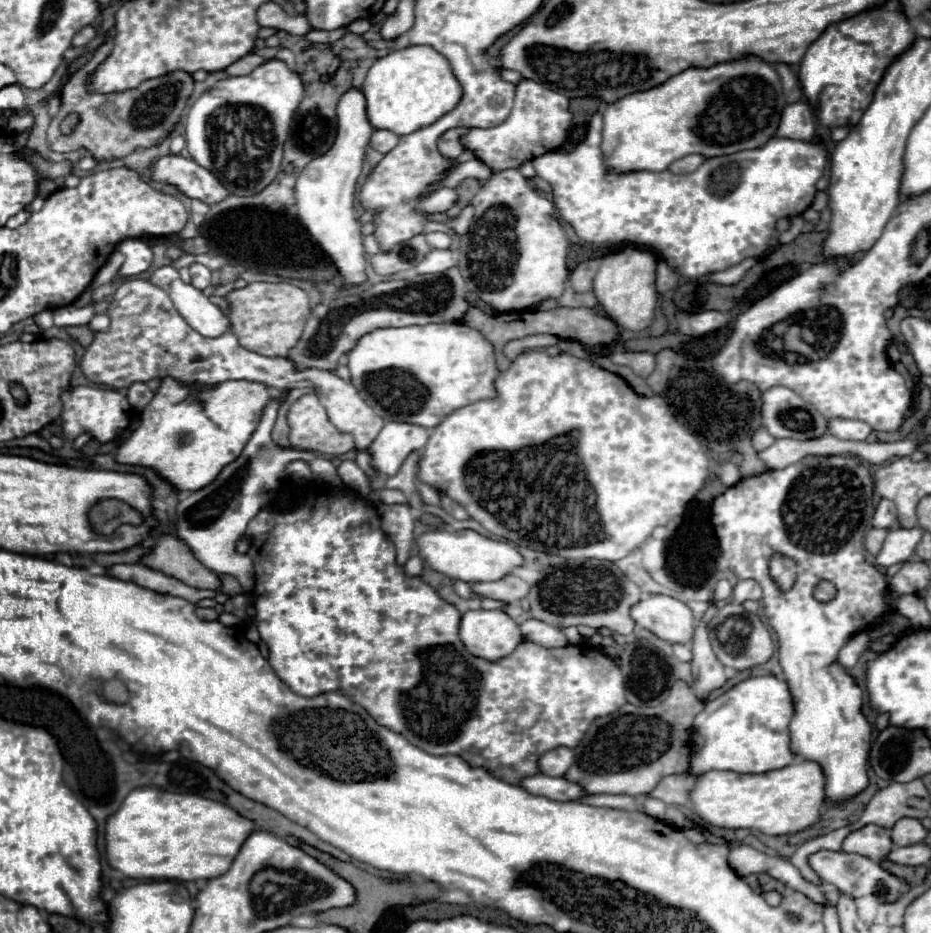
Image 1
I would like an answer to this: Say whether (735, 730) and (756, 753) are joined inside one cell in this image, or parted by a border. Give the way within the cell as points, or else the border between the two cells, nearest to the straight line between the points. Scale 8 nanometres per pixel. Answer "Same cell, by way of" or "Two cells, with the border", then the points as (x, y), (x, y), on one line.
Same cell, by way of (757, 750)

